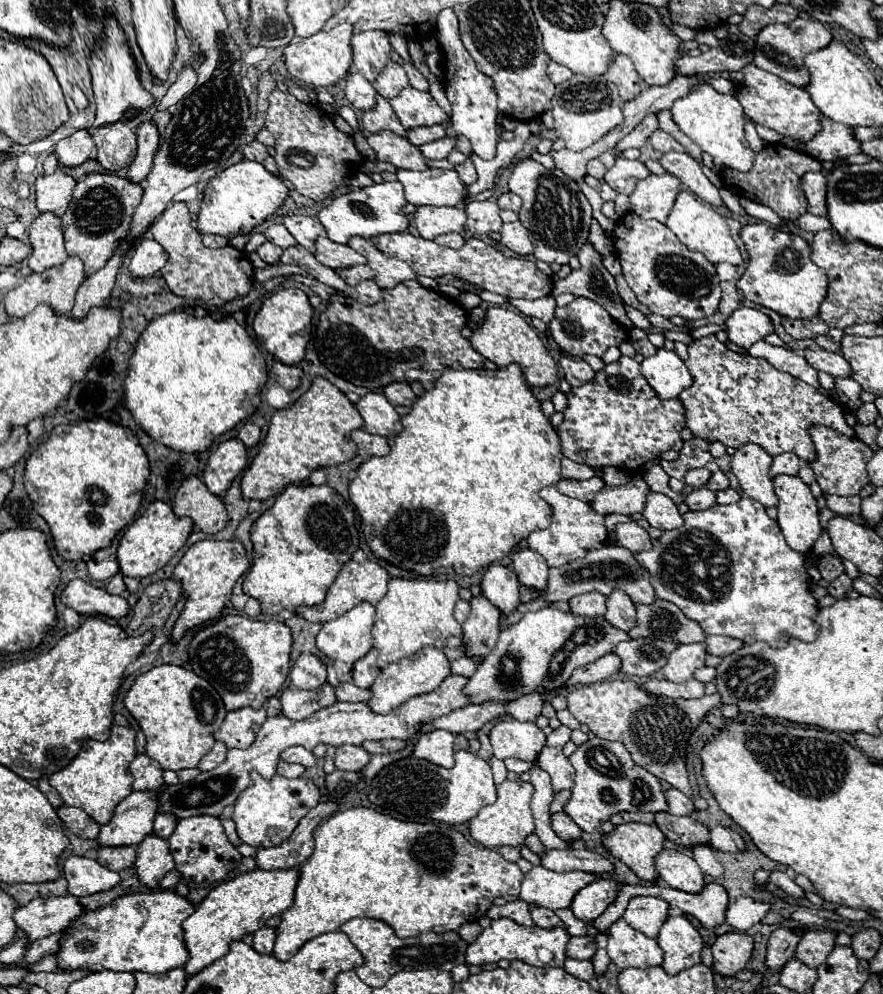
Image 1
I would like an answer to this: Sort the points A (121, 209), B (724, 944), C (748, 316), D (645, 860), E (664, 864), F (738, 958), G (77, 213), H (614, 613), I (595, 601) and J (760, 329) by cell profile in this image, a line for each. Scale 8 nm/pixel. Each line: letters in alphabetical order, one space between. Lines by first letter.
A G
B F
C J
D
E
H
I

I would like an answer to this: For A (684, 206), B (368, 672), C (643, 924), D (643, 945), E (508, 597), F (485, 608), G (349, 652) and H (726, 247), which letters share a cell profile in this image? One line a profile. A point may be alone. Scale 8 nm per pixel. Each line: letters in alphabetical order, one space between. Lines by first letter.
A H
B
C
D
E
F
G

